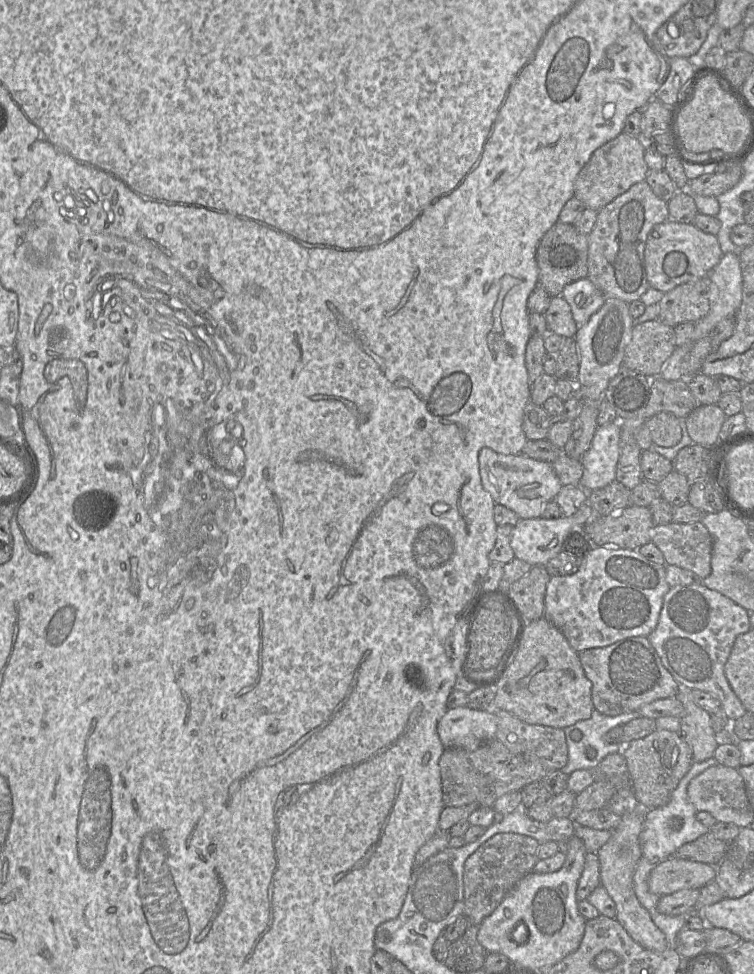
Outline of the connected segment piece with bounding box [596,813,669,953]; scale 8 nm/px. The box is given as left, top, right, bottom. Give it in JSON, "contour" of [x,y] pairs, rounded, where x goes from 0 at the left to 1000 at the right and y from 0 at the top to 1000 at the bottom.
{"contour":[[[840,835],[824,838],[821,846],[810,852],[808,862],[790,875],[796,885],[796,910],[800,910],[817,929],[817,945],[853,973],[870,978],[881,977],[886,966],[881,957],[866,947],[861,935],[849,927],[841,914],[840,899],[851,880],[849,855],[855,838]]]}

